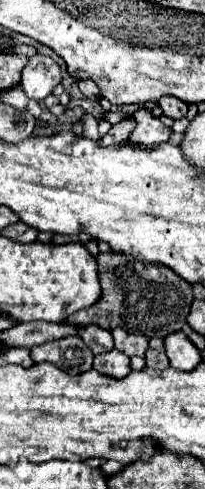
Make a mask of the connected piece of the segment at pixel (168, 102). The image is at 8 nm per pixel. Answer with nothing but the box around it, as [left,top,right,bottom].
[158,95,188,119]

